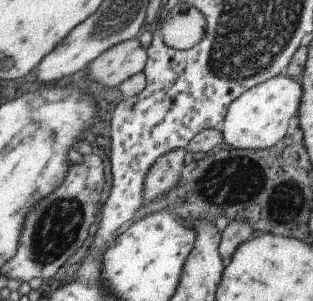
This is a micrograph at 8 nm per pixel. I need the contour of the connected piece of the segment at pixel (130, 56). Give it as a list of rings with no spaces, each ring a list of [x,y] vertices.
[[[134,38],[112,47],[90,63],[88,79],[96,79],[104,87],[120,87],[127,79],[146,70],[150,50],[140,38]]]

